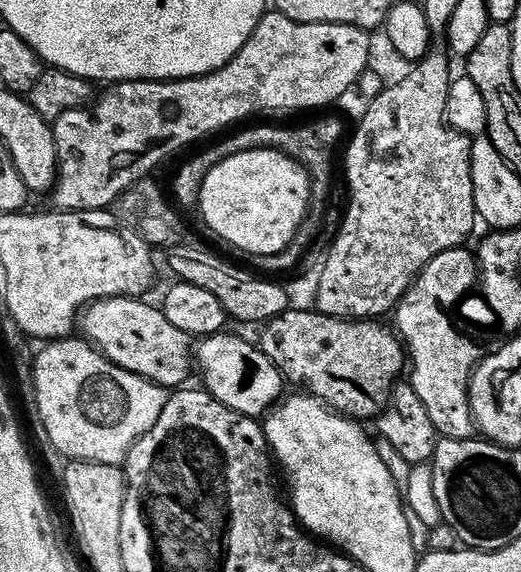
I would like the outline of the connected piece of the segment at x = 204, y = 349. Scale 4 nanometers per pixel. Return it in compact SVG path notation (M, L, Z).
M220 331L202 338L194 346L193 361L203 376L202 388L225 407L246 417L262 418L285 393L285 378L278 367L261 352L254 340L246 341L235 333Z

